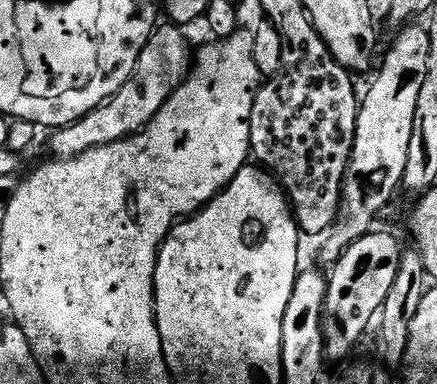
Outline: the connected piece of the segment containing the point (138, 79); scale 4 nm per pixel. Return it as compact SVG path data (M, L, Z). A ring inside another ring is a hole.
M175 24L157 25L148 47L142 52L132 78L109 102L103 102L94 112L69 126L61 126L52 138L53 159L77 158L94 148L114 144L123 138L144 130L158 116L158 112L170 100L172 93L183 84L190 74L194 50L188 47L188 38L183 29Z

